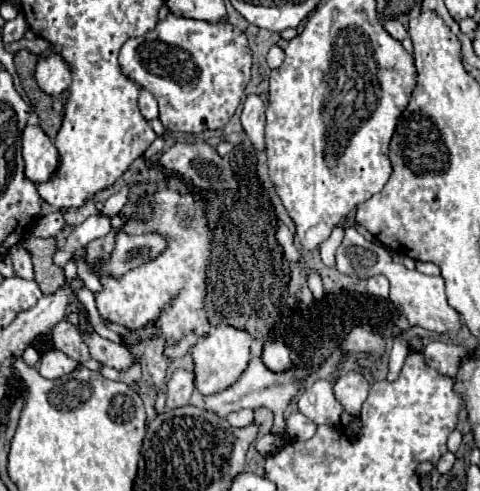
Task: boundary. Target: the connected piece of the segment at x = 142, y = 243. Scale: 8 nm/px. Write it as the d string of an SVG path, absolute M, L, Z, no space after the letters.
M120 232L116 236L116 248L112 252L112 258L102 262L100 266L92 268L92 274L108 272L114 278L120 278L124 272L140 266L146 260L156 258L166 248L166 240L160 234L144 234L144 236L130 236Z

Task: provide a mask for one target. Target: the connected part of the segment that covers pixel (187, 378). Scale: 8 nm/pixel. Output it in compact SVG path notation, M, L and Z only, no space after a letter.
M176 370L166 382L166 406L180 408L186 406L194 392L194 374L188 370Z

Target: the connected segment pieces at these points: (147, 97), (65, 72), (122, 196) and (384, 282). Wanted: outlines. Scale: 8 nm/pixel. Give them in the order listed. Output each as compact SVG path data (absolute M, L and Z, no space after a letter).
M140 90L140 112L146 120L158 118L158 104L156 98L148 90Z
M52 54L48 58L40 58L38 66L36 66L36 82L38 86L50 94L50 96L58 96L64 90L68 90L70 82L72 82L72 74L68 64L60 58L60 54Z
M124 186L124 188L120 188L114 196L110 196L110 198L104 202L102 214L104 214L104 216L114 216L114 214L118 214L118 212L122 210L122 206L128 202L128 192L130 192L130 188L132 188L132 186Z
M372 276L368 278L368 294L378 298L388 298L388 278L386 276Z

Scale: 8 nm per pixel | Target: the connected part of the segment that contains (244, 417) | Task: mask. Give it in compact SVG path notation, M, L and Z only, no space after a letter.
M236 410L228 414L228 422L236 428L244 428L254 420L254 412L252 410Z

